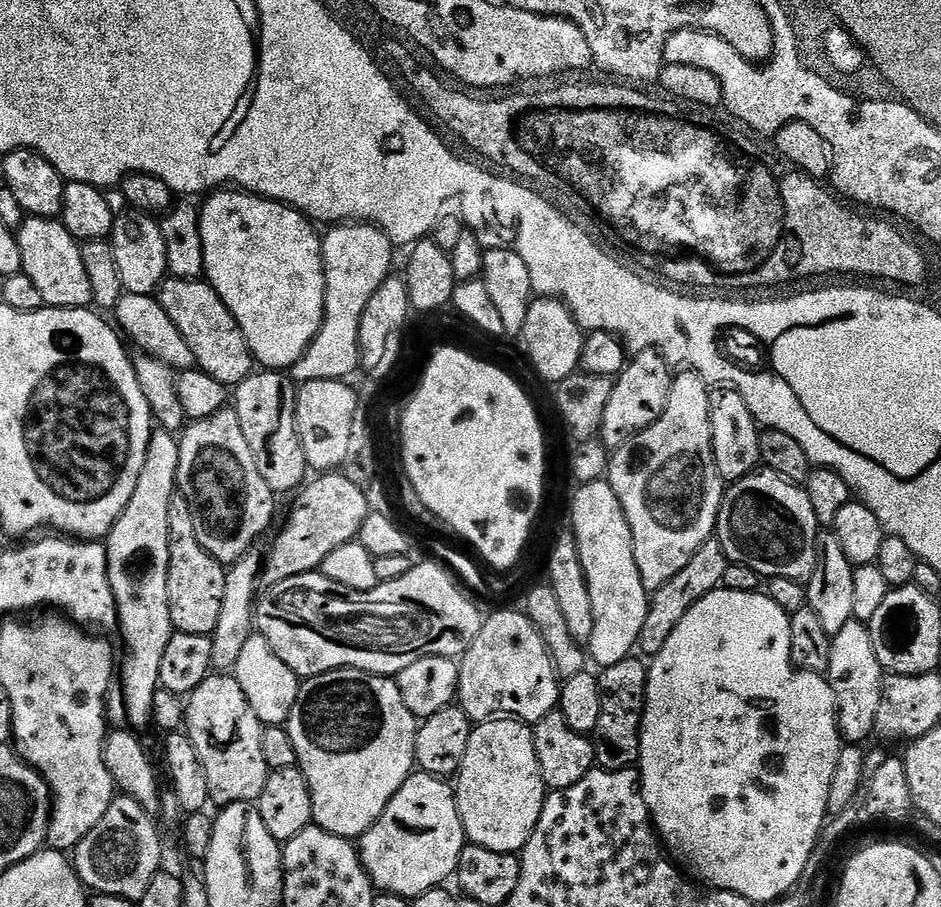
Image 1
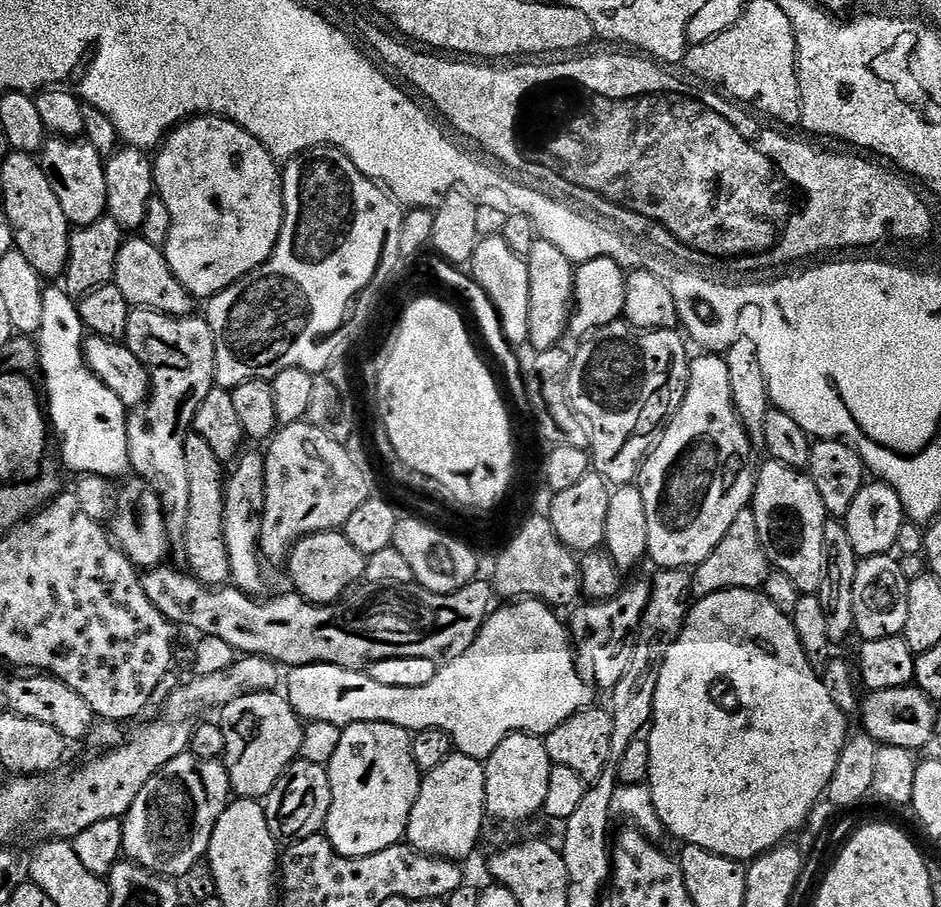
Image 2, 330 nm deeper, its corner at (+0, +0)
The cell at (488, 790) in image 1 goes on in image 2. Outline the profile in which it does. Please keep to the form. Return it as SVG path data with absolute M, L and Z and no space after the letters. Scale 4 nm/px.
M522 732L506 737L484 764L487 815L496 820L528 820L535 812L539 813L546 802L546 786L552 767L552 759L546 754L541 737Z

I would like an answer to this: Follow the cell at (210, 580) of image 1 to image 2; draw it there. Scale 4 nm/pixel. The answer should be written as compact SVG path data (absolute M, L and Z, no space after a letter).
M190 434L185 440L186 469L190 482L190 512L186 521L182 544L188 559L187 571L200 584L219 588L231 581L230 554L224 537L225 465L210 450L206 438Z

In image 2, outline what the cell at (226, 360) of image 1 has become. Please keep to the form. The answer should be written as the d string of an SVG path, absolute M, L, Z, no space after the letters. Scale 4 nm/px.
M125 239L118 250L114 285L122 292L133 309L147 308L149 312L161 312L163 316L190 316L197 311L197 297L191 296L178 282L174 270L170 270L163 251L148 240Z

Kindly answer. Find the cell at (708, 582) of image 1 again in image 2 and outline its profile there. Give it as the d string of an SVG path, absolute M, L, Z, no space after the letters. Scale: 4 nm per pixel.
M751 507L744 508L738 518L734 518L730 530L726 530L726 538L718 542L714 554L706 558L706 562L697 564L692 575L693 597L699 598L725 592L731 588L763 589L763 584L768 580L770 565L768 555L762 546L762 538L758 534L758 522L754 522Z

